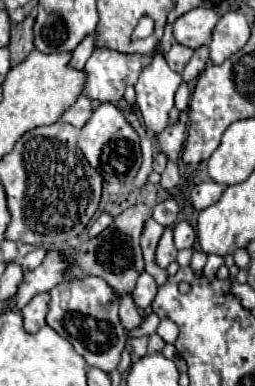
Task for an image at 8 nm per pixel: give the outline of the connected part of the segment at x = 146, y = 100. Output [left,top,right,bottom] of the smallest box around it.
[136,24,182,134]

